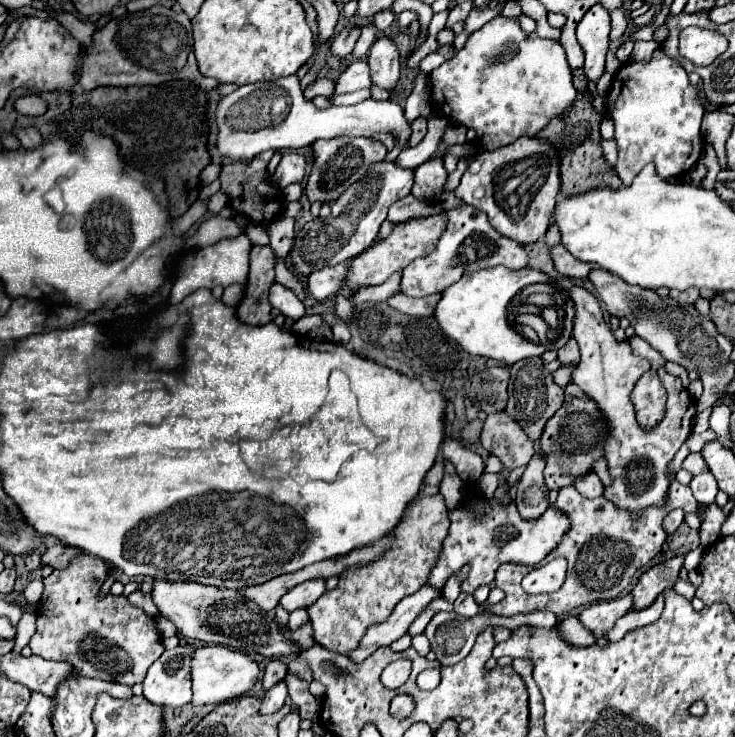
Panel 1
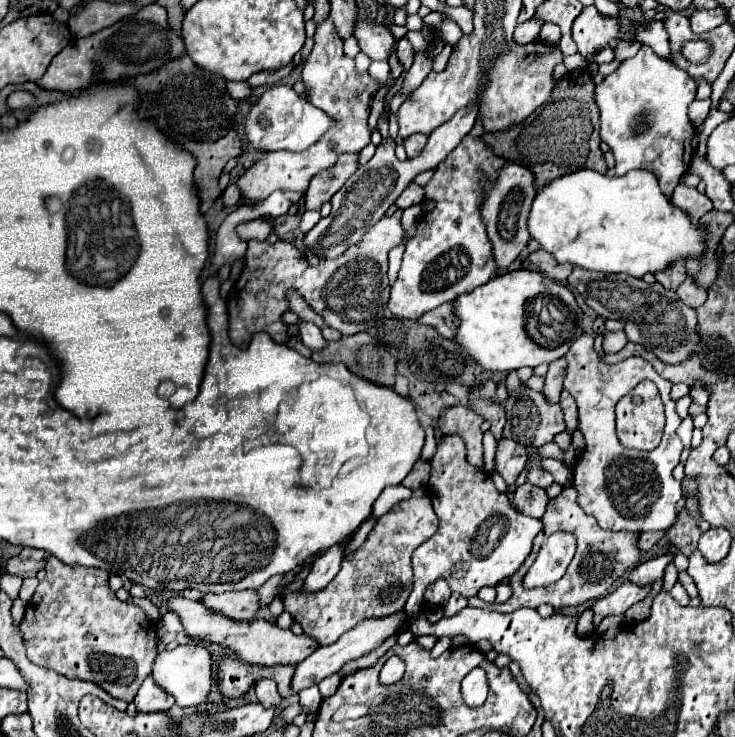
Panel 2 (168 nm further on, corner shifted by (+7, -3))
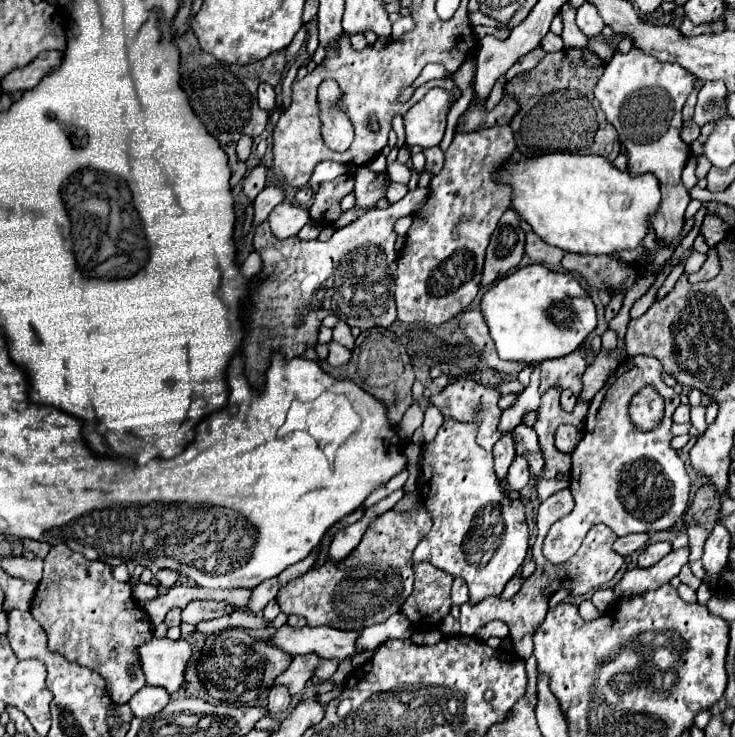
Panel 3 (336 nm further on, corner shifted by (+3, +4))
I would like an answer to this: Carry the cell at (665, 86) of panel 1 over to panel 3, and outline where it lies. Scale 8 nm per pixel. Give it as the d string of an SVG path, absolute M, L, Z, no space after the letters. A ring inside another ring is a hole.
M631 48L627 54L615 52L595 86L595 98L599 100L605 118L615 126L619 140L627 150L627 170L631 174L653 172L659 178L663 202L653 218L653 230L669 248L673 248L683 232L683 214L691 202L689 192L681 184L681 172L689 158L689 146L681 140L681 108L695 90L695 82L697 76L685 72L679 64L659 62L643 50Z

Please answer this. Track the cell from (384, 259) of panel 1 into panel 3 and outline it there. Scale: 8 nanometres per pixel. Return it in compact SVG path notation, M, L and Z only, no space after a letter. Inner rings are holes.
M417 187L389 208L373 208L359 220L337 228L327 242L303 242L297 236L279 240L271 234L267 222L255 228L253 246L263 260L263 268L251 278L243 304L245 374L255 388L263 386L271 350L279 350L285 358L301 356L309 344L315 344L317 328L327 314L335 314L339 320L361 330L391 326L397 318L393 300L397 270L393 246L397 232L393 226L399 218L413 216L428 196L428 188Z

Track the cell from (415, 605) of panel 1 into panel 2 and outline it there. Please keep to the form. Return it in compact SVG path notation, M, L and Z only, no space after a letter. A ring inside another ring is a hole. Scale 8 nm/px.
M397 613L397 615L389 615L385 619L367 619L367 621L361 621L357 623L349 633L341 635L335 643L327 645L327 647L319 647L313 655L309 655L309 659L301 661L299 665L295 665L295 675L293 675L293 681L291 681L291 689L293 693L299 693L311 685L317 685L321 679L337 673L347 661L353 661L365 653L369 653L373 647L377 647L383 639L387 639L389 635L395 635L399 631L399 621L401 621L403 613Z

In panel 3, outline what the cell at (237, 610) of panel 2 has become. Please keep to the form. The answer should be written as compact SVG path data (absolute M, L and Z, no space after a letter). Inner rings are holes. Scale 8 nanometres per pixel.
M193 600L183 608L183 622L197 624L203 620L215 620L221 616L231 614L235 608L229 602L215 602L215 600Z

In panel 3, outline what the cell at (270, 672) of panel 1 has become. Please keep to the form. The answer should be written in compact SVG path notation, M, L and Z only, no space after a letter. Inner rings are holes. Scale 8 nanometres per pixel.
M273 684L269 688L269 702L267 702L267 708L271 714L279 714L279 712L285 712L289 708L289 702L291 702L291 694L285 686L279 686L279 684Z

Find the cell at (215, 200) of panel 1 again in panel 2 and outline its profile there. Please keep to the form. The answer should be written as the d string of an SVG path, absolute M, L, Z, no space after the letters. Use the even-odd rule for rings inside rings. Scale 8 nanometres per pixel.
M231 183L231 185L223 191L223 197L221 197L221 201L223 201L225 205L229 205L229 207L235 207L235 205L239 203L239 199L241 199L241 189L239 189L235 183Z

